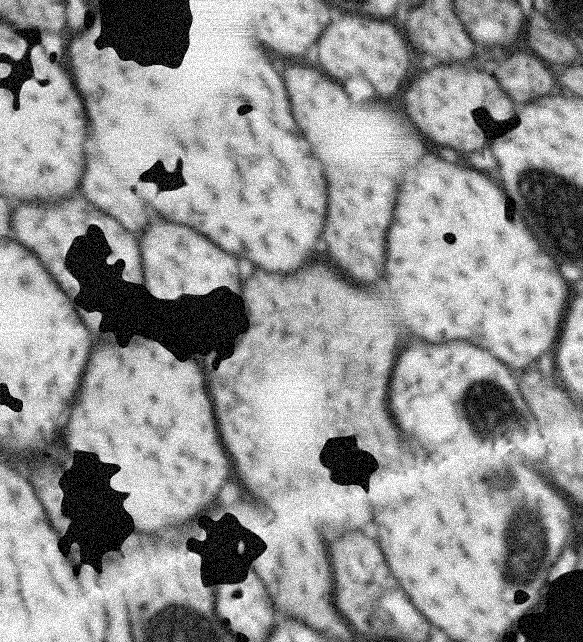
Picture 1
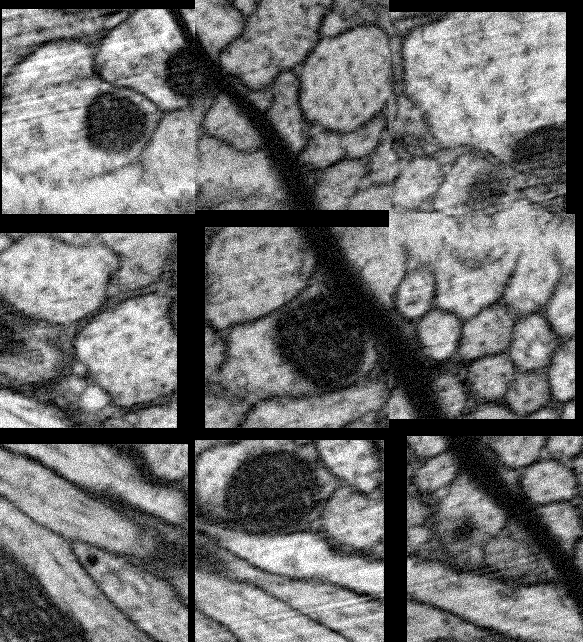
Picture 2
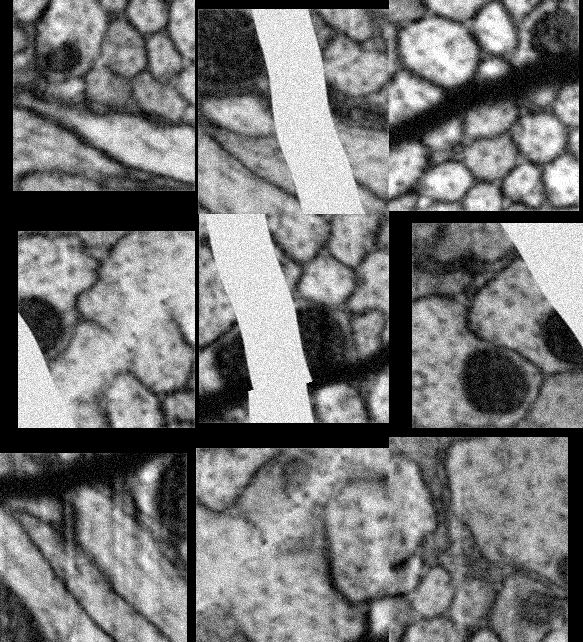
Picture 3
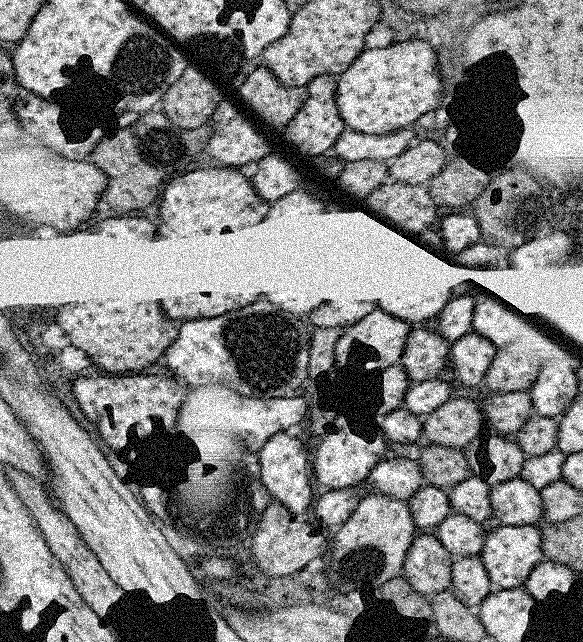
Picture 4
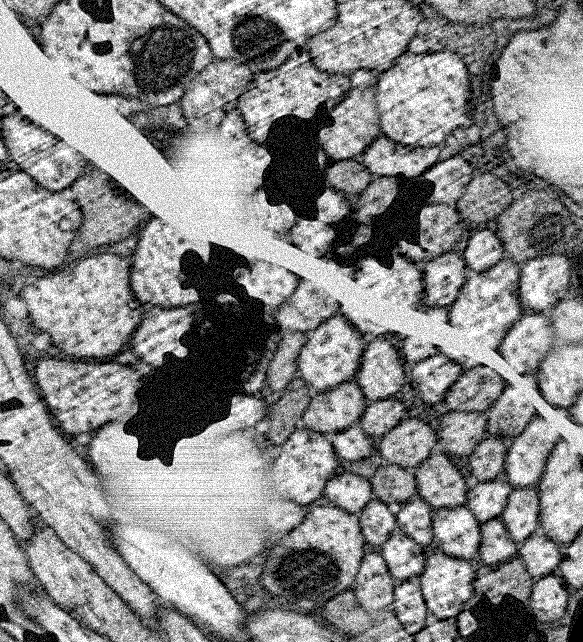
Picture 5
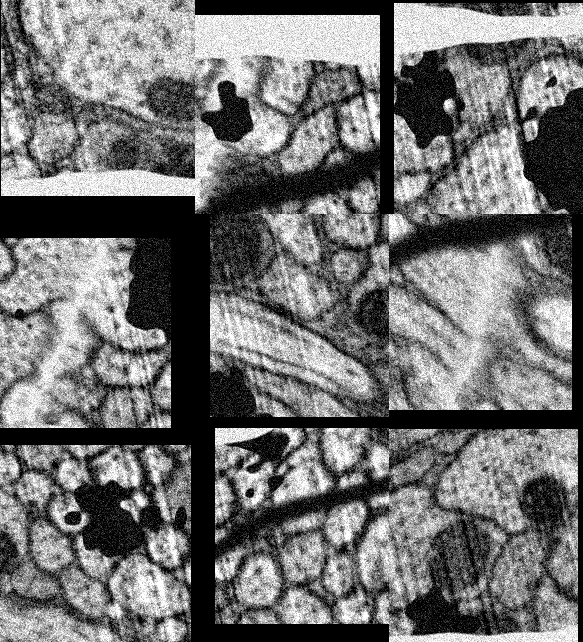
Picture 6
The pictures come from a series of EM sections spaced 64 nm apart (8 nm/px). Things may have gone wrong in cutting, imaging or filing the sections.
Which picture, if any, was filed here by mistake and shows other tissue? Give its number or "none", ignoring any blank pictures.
1

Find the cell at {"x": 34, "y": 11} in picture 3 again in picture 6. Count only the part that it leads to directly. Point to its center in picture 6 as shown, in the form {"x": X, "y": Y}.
{"x": 346, "y": 265}

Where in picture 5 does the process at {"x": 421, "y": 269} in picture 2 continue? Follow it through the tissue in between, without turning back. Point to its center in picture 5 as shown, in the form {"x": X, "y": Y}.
{"x": 420, "y": 345}

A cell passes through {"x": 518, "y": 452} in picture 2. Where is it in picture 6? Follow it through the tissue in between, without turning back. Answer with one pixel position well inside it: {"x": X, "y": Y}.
{"x": 299, "y": 611}

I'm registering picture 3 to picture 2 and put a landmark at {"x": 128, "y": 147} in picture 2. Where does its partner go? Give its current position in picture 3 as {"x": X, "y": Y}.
{"x": 517, "y": 407}

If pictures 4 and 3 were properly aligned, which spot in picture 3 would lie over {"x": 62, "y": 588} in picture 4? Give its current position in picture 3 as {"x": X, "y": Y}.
{"x": 74, "y": 618}

